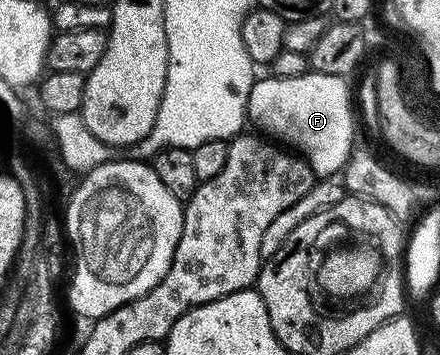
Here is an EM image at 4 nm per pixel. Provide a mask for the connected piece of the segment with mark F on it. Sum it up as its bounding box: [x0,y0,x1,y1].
[247,72,353,178]

